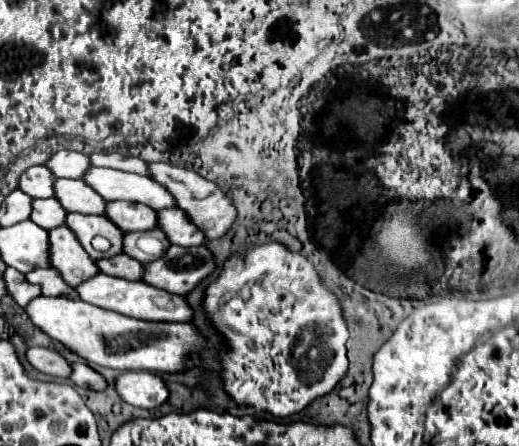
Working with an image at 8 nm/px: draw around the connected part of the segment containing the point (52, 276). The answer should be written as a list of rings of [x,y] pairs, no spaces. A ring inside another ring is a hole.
[[[36,268],[36,270],[26,274],[26,280],[32,284],[40,284],[42,296],[80,298],[80,296],[76,296],[76,290],[72,286],[68,286],[68,282],[54,268]]]

